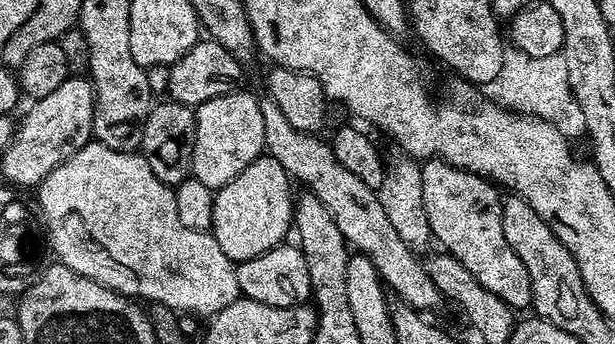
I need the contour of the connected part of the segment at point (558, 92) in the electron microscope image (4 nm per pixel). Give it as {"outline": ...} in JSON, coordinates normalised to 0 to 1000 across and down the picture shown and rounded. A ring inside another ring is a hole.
{"outline":[[[823,140],[816,198],[803,233],[784,250],[784,273],[797,299],[846,331],[875,337],[901,363],[920,404],[937,410],[951,392],[953,352],[948,323],[935,294],[922,227],[922,177],[914,151],[888,166],[863,166],[847,145]]]}

